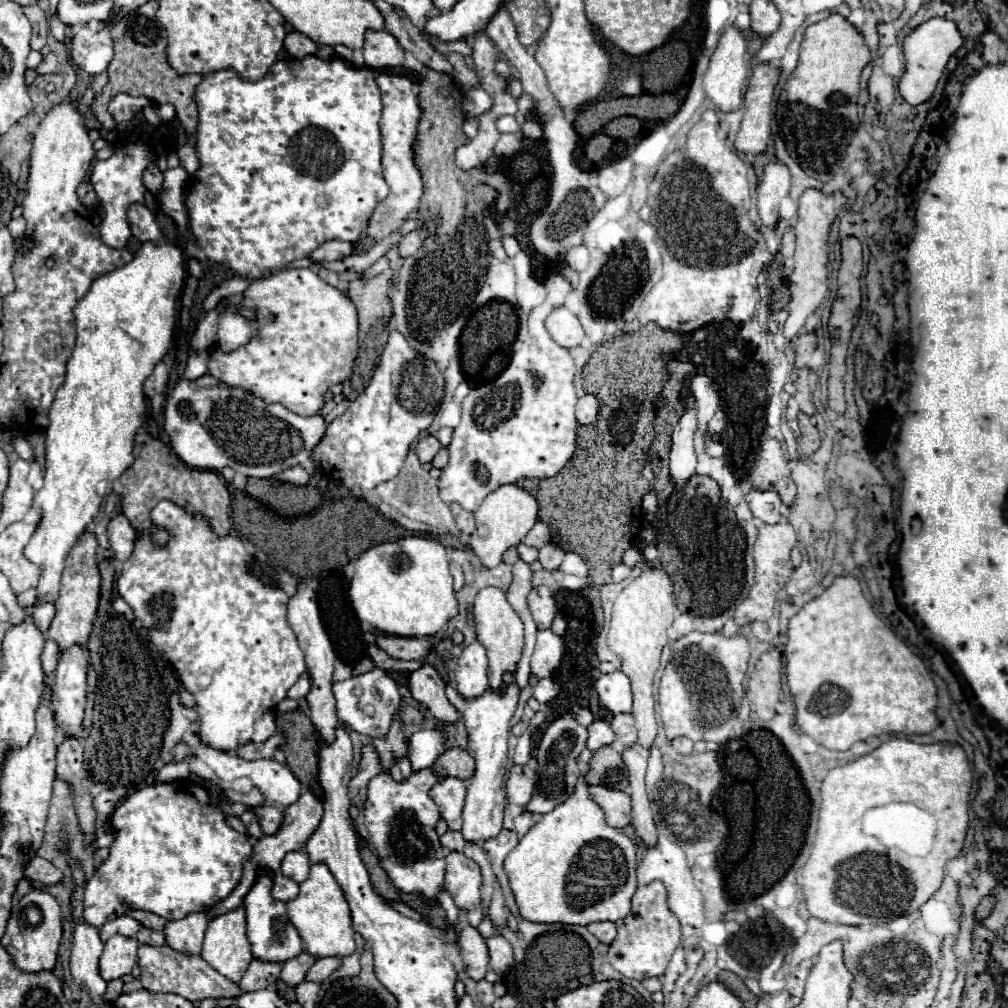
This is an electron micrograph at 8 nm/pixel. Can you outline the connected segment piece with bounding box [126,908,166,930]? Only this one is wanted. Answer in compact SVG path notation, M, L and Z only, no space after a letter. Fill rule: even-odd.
M130 908L130 910L126 910L126 914L132 916L134 920L138 920L140 924L144 924L148 928L154 928L154 930L162 930L164 924L166 924L166 920L162 916L146 912L146 910L134 910L134 908Z

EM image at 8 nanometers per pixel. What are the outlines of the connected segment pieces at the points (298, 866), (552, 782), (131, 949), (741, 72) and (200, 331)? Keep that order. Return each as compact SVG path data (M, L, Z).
M296 850L296 852L288 852L282 860L282 868L280 872L288 878L292 878L294 882L304 882L310 874L310 860L306 856L306 852Z
M570 714L554 720L546 728L542 742L538 746L538 752L536 752L538 784L536 784L536 790L530 798L530 802L524 806L524 810L546 814L546 812L554 810L558 804L562 804L574 792L574 786L582 774L580 766L576 762L576 756L586 748L586 736L588 736L588 730L584 726L580 726Z
M120 934L112 936L104 944L104 954L100 960L100 976L108 982L124 974L130 974L136 964L136 950L138 950L136 938L128 938Z
M732 26L722 34L718 48L716 48L716 52L710 60L708 72L704 74L704 82L702 82L706 96L718 106L718 110L734 112L734 110L740 108L744 82L746 82L746 76L748 76L748 66L750 66L750 54L746 52L746 40L744 40L742 32Z
M210 310L204 320L200 320L194 328L194 334L190 338L190 346L194 350L206 350L210 344L216 340L216 330L218 330L218 312Z

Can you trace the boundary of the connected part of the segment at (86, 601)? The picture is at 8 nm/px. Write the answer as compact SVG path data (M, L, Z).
M86 532L82 534L82 540L72 548L70 556L66 558L66 568L62 572L62 584L60 584L60 598L56 600L56 616L54 624L48 630L48 638L54 640L60 648L60 652L68 650L70 646L86 646L92 620L96 616L98 608L98 596L100 596L100 574L98 574L98 544L96 538Z

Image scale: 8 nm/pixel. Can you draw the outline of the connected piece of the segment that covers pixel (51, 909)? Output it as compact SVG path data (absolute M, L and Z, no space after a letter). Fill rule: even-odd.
M34 888L30 894L26 894L20 904L22 908L30 908L30 906L36 906L42 914L42 920L40 924L32 926L32 924L26 924L22 922L20 918L16 920L10 918L8 920L8 928L6 928L6 934L2 938L2 946L6 948L6 952L14 958L14 964L24 970L24 972L42 972L42 970L52 970L56 966L56 960L58 960L58 946L60 946L60 938L62 938L62 910L60 910L60 904L54 900L54 896L50 896L48 892L44 890L38 890Z

